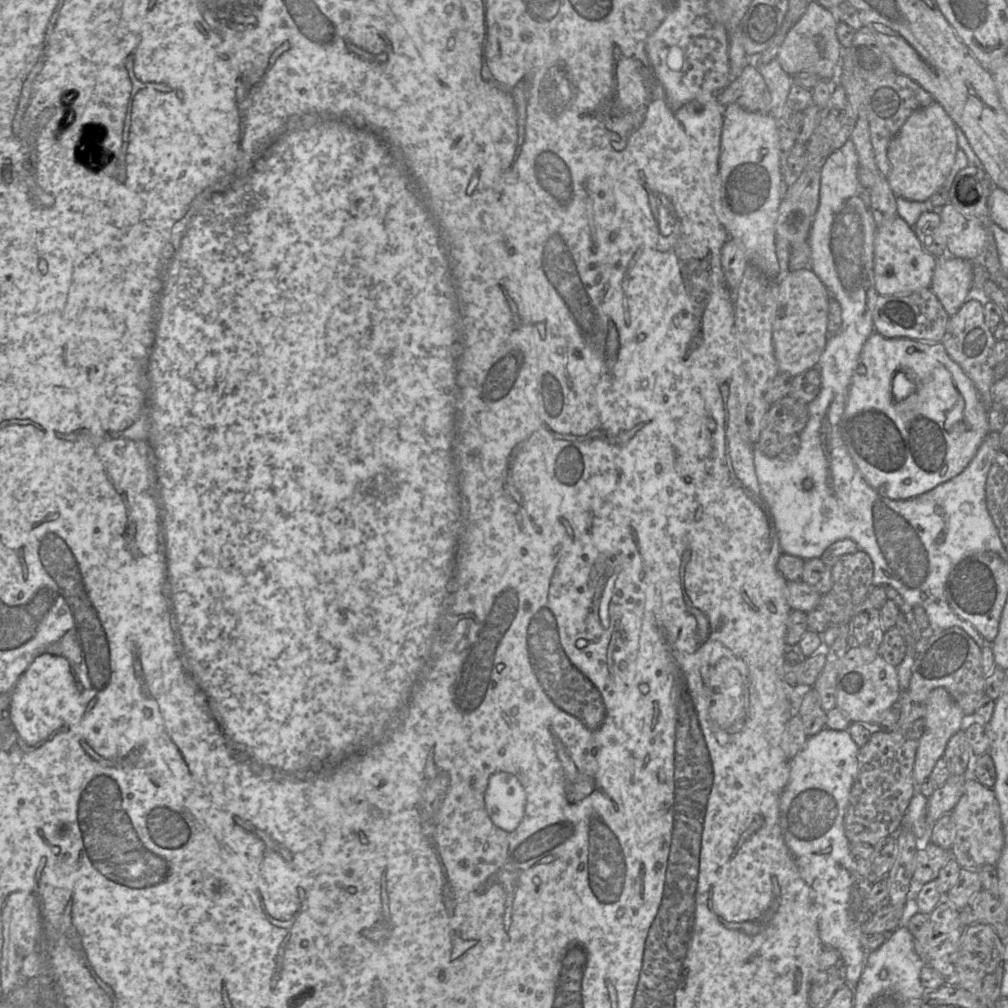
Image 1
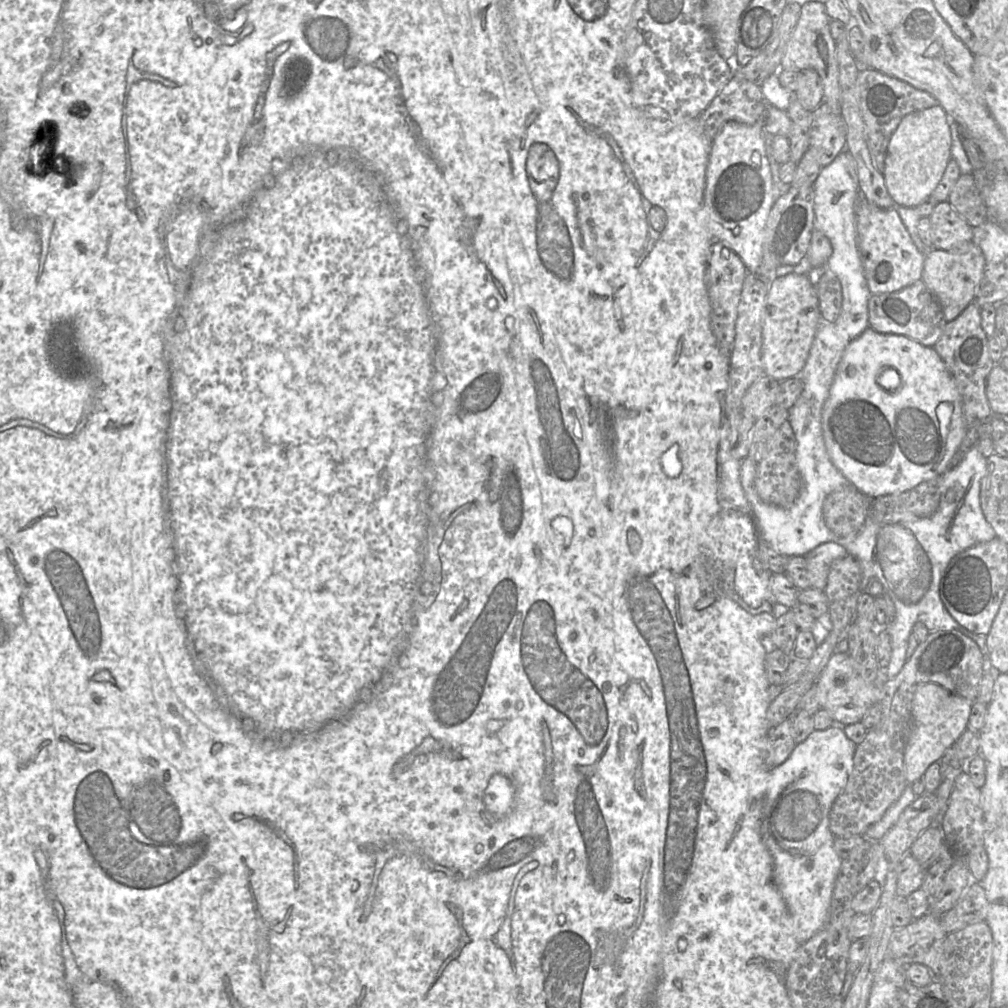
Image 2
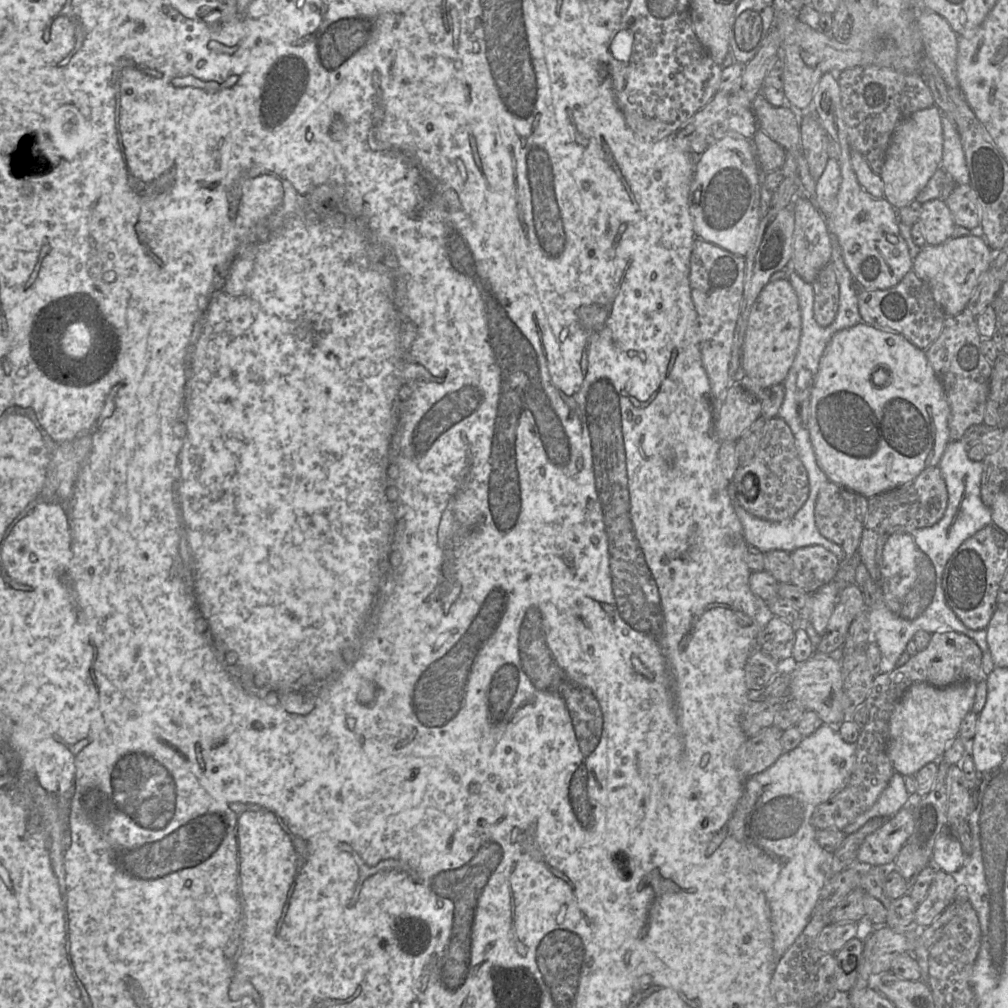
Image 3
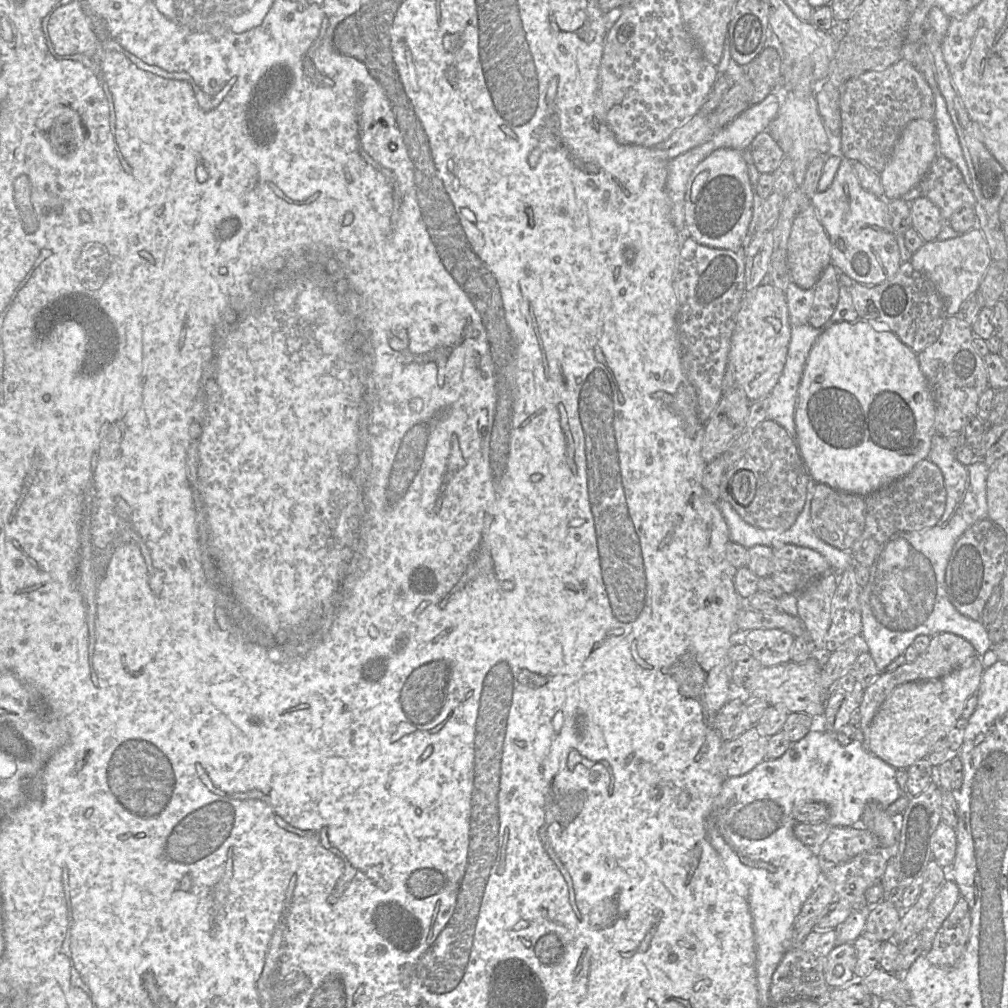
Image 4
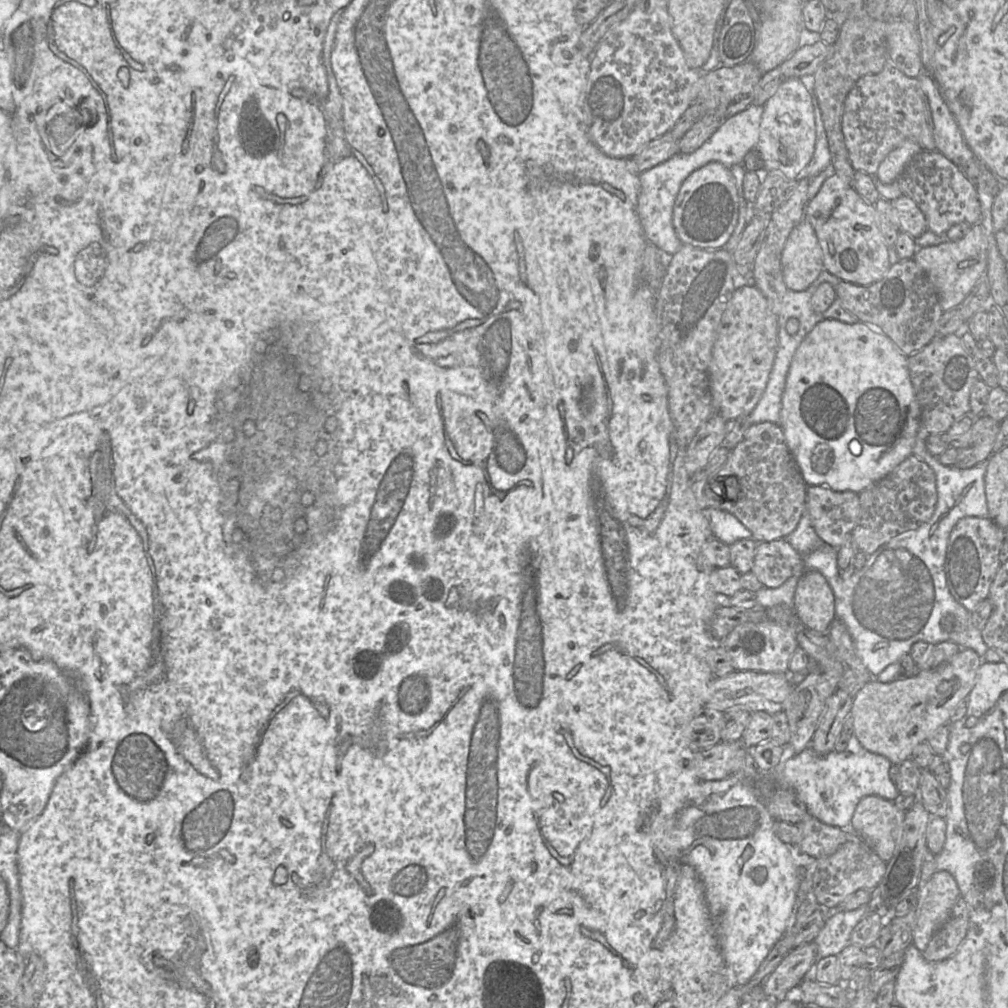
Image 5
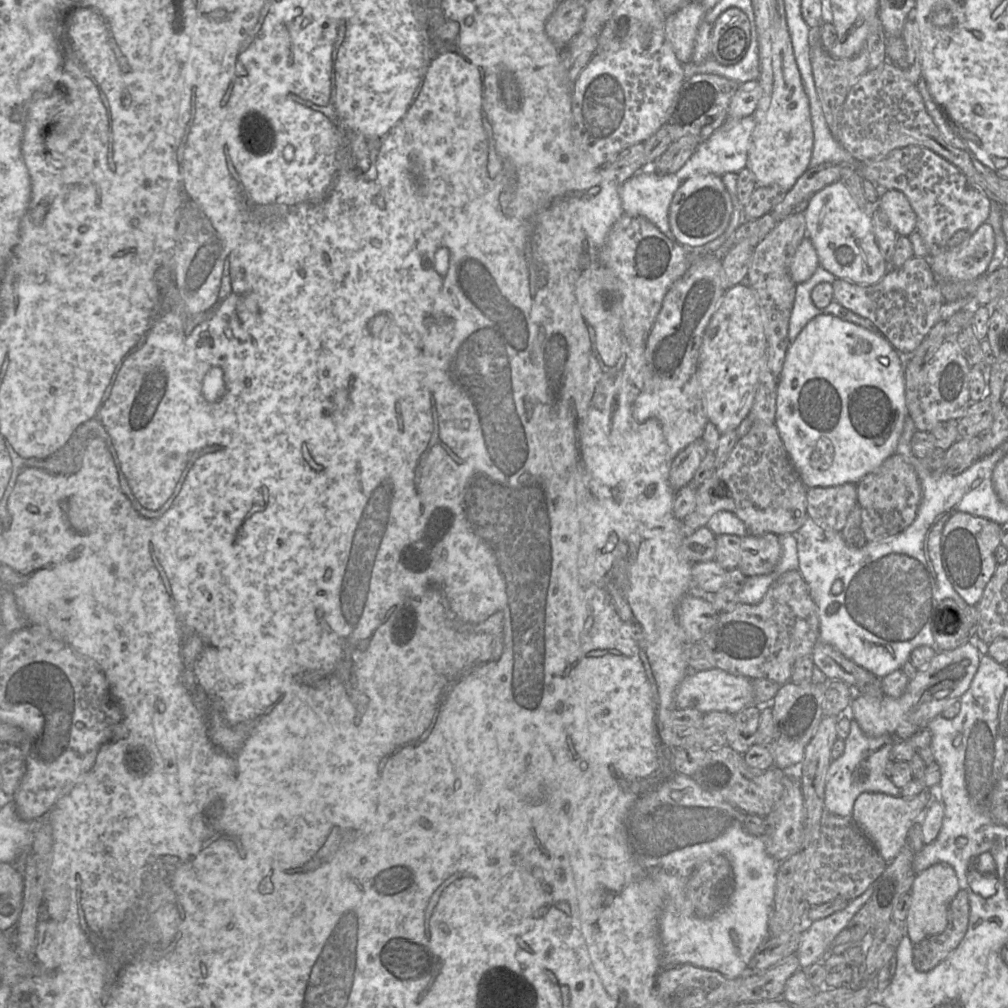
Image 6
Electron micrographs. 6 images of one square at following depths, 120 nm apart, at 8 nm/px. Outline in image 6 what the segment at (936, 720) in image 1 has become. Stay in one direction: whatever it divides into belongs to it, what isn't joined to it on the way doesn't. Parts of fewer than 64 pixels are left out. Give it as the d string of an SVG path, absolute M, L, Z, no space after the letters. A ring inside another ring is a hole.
M967 642L952 651L936 653L928 666L918 670L915 677L909 680L905 692L900 697L884 695L877 700L852 690L852 718L868 736L891 735L906 739L918 730L926 728L929 721L941 715L948 705L960 700L977 672L980 658L978 649Z

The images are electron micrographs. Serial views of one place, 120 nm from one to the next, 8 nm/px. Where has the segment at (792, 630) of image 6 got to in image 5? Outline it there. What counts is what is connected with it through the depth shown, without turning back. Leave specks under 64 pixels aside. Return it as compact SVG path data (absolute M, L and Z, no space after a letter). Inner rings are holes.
M769 621L738 625L719 644L728 652L735 671L766 673L788 673L790 658L799 646L794 634Z

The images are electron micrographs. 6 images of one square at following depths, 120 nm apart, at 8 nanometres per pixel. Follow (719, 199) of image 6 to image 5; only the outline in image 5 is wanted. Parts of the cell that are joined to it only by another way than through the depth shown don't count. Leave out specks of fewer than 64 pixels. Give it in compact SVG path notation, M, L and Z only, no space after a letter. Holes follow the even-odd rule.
M709 162L693 171L682 183L673 209L673 224L683 244L721 249L730 238L739 216L740 197L731 167Z

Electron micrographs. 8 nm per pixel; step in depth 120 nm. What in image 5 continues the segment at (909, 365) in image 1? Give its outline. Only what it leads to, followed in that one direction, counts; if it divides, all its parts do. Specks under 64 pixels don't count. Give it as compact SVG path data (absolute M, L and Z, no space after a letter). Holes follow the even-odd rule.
M835 319L821 321L808 333L792 359L782 396L779 425L783 430L787 446L808 486L825 486L837 492L852 491L859 494L884 478L903 460L912 455L920 426L920 408L910 380L908 356L902 353L886 335L873 332L865 323L847 324Z

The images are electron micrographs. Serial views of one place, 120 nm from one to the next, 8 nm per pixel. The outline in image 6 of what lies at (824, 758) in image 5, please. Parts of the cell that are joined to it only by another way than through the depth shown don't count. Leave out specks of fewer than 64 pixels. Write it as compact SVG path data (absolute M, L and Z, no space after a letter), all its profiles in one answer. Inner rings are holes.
M850 720L850 732L845 739L842 755L832 760L825 781L824 807L825 811L843 818L851 818L854 803L863 792L880 792L898 797L900 789L884 774L885 766L891 761L891 750L896 741L903 741L896 736L881 735L871 737L866 735L859 724Z

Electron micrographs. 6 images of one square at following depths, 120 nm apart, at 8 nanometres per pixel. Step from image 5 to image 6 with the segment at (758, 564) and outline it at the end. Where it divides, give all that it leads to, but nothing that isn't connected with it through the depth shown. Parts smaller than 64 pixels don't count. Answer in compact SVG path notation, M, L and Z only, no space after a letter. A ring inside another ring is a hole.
M747 533L741 538L741 558L737 568L747 577L772 572L781 558L779 536Z

